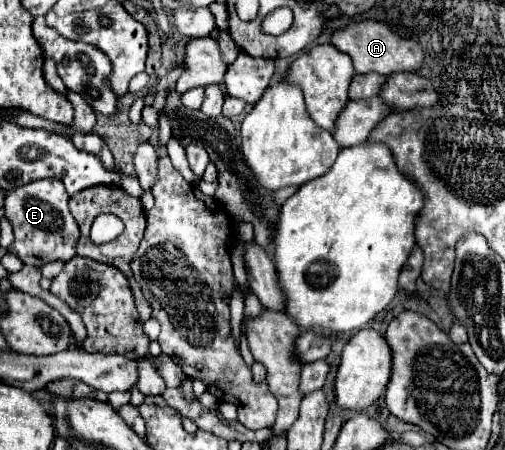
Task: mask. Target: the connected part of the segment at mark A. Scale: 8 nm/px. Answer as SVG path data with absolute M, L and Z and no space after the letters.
M361 21L361 23L351 23L349 27L333 33L331 43L347 53L353 59L355 71L357 73L381 73L385 77L393 75L393 73L401 73L401 71L419 71L421 69L421 61L425 57L425 51L421 49L421 43L415 39L407 39L401 37L397 33L393 33L387 25L377 23L377 21Z

